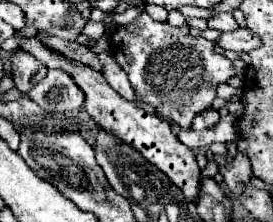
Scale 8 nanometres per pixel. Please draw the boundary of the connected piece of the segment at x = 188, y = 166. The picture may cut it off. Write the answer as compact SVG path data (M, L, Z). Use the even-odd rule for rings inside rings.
M23 39L21 41L21 49L31 53L33 57L37 57L43 65L47 65L49 69L63 69L67 71L73 81L81 87L81 91L85 93L85 109L87 113L107 131L111 133L113 137L121 139L125 145L133 147L135 151L139 151L149 163L153 163L159 171L163 171L191 201L197 199L199 195L199 177L201 177L201 169L195 161L195 155L189 147L185 147L173 133L171 133L171 125L169 121L165 121L163 117L159 115L151 115L151 113L145 113L143 109L135 107L131 101L123 99L115 89L113 89L105 80L105 77L79 63L79 61L73 61L73 59L67 59L63 55L57 55L55 51L49 51L49 47L45 47L43 43L39 43L37 39Z

